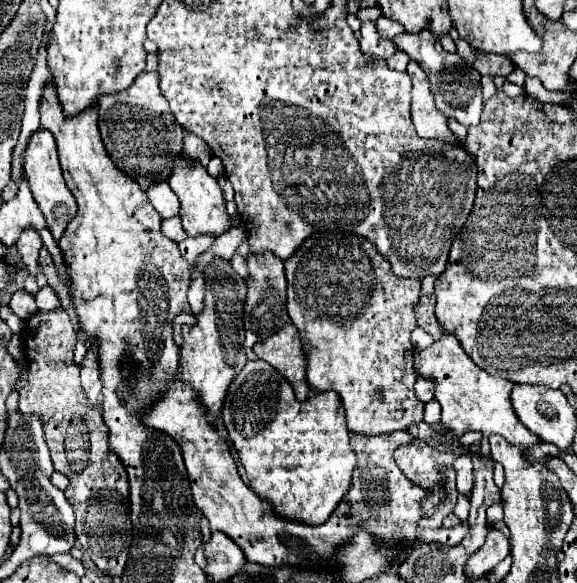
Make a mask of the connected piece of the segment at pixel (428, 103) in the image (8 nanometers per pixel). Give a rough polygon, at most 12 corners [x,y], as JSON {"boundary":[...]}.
{"boundary":[[418,63],[406,69],[412,82],[412,122],[422,138],[452,146],[460,138],[436,108]]}

